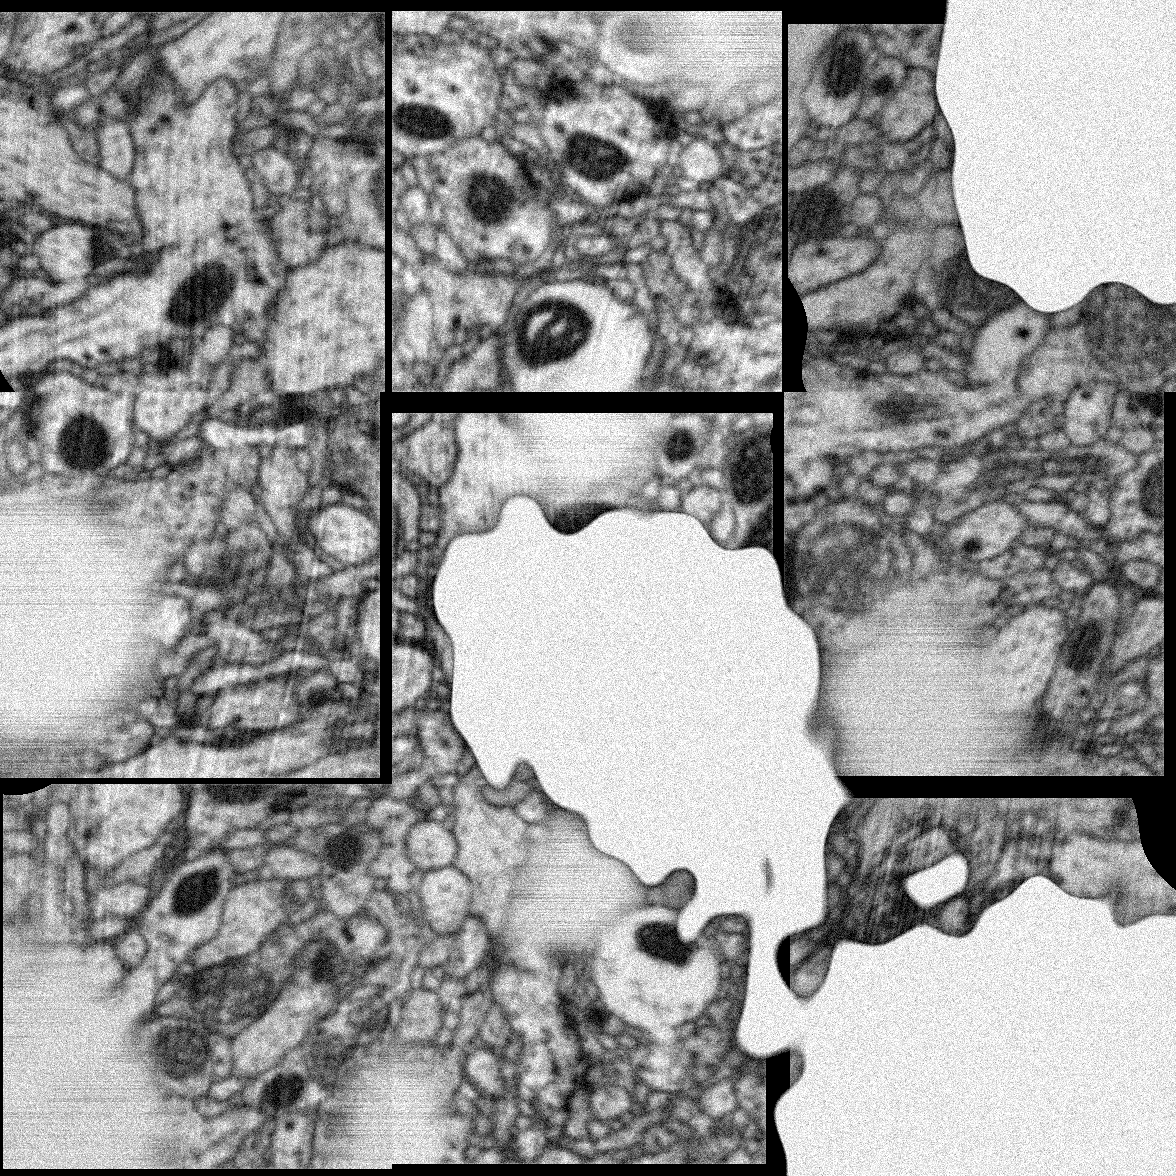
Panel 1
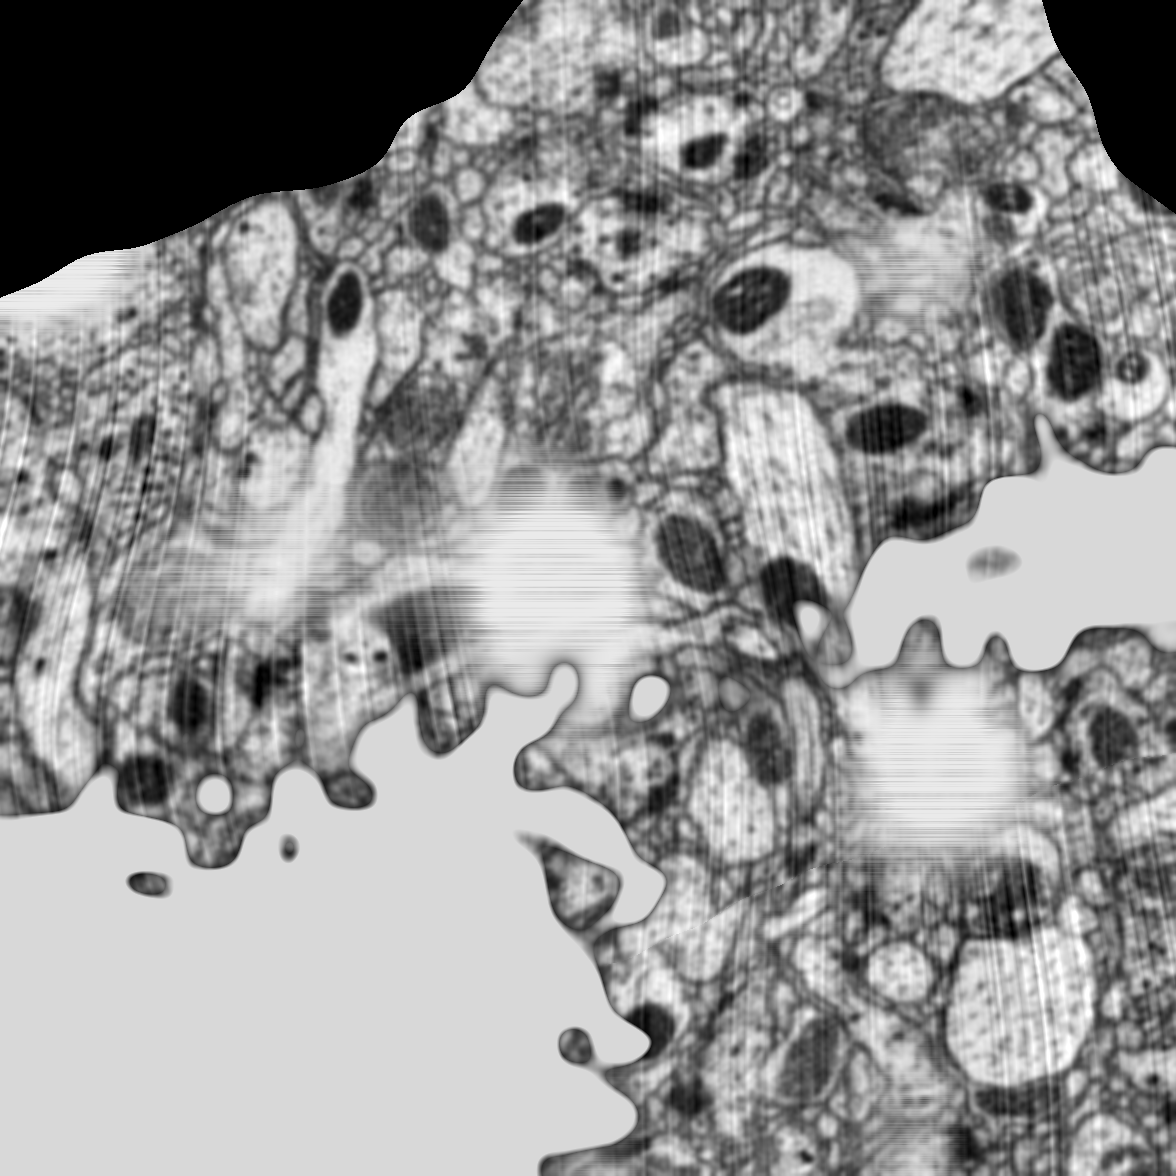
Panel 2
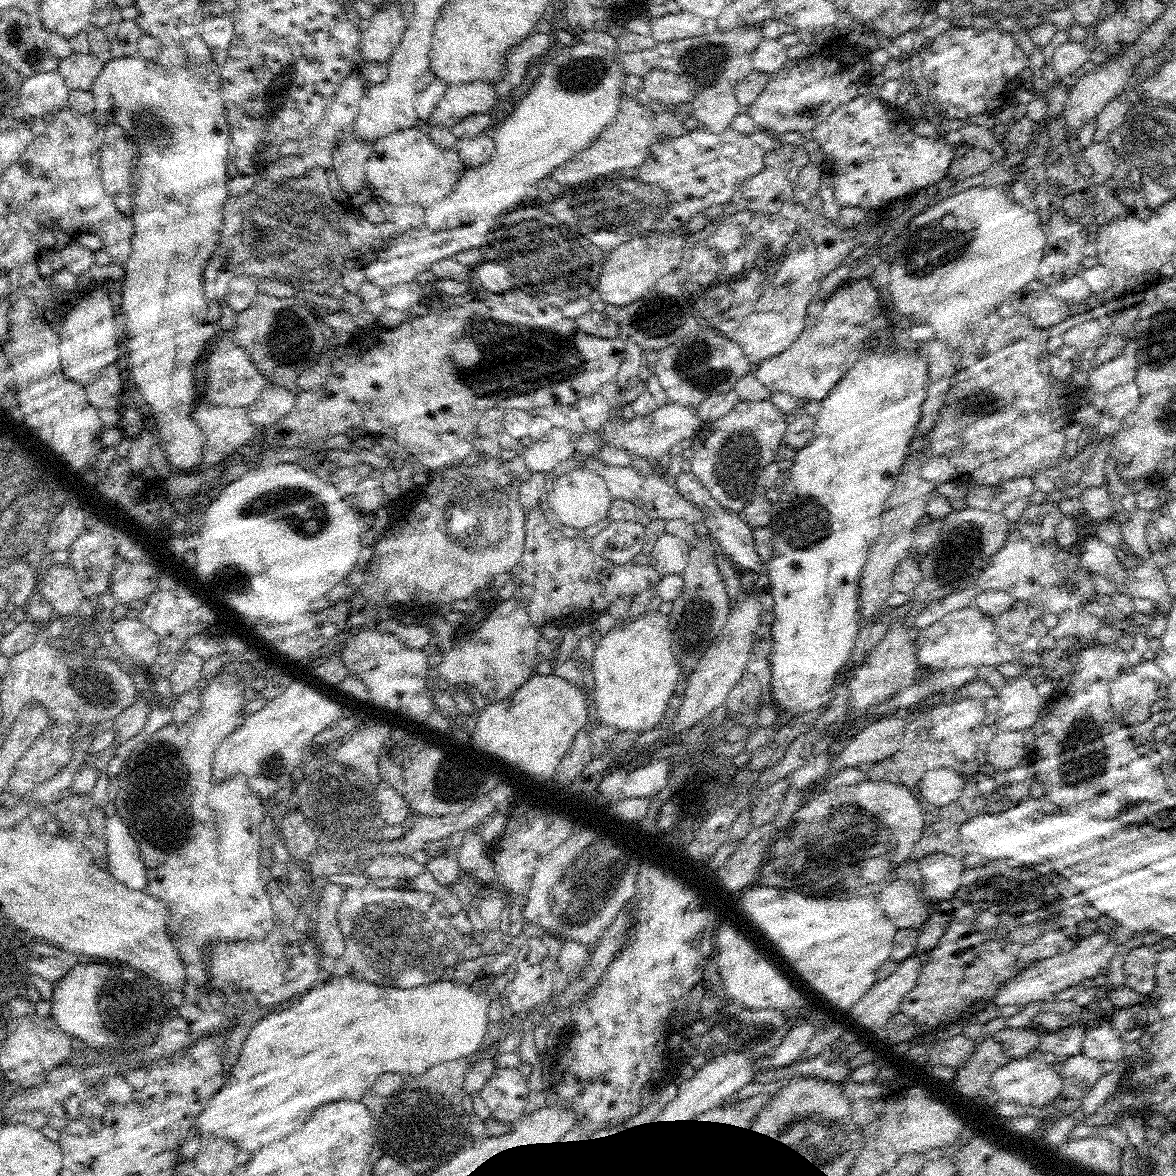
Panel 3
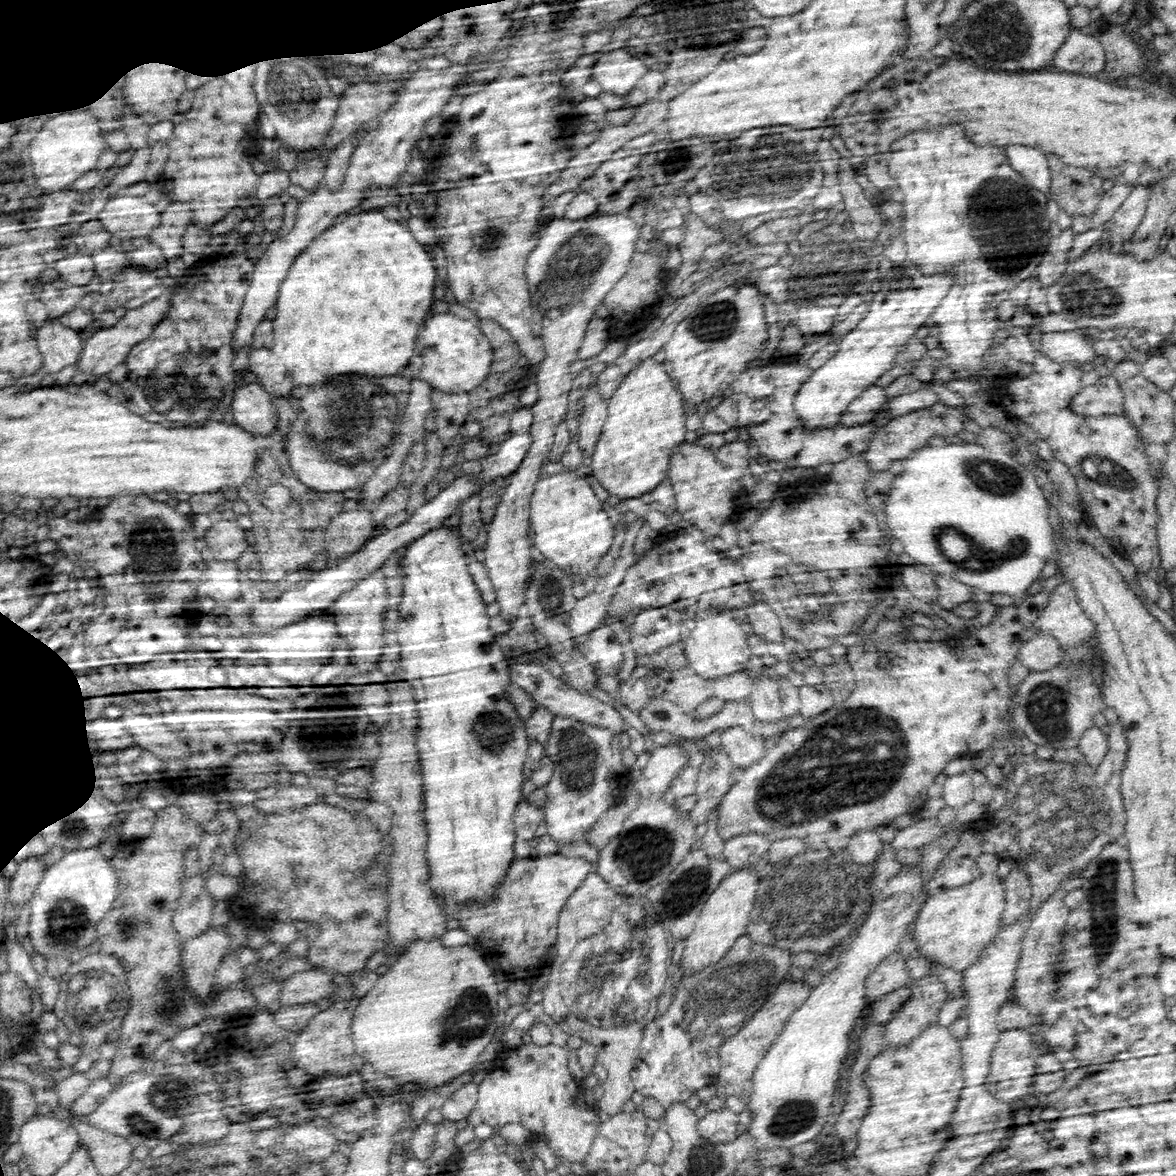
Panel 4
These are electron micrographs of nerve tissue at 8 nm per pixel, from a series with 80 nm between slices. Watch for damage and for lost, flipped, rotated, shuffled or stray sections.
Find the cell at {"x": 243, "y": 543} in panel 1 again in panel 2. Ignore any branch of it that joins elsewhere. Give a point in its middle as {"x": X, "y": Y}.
{"x": 803, "y": 1070}

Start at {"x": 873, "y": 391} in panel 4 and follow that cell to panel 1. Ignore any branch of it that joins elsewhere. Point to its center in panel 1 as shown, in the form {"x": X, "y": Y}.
{"x": 719, "y": 1099}

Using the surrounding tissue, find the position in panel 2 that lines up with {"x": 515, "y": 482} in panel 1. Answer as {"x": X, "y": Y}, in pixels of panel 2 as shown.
{"x": 787, "y": 418}

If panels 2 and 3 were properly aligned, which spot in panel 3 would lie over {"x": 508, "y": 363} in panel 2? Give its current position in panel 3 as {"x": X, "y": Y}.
{"x": 717, "y": 214}

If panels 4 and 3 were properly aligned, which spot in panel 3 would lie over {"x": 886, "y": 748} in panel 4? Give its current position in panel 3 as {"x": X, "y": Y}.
{"x": 464, "y": 357}

